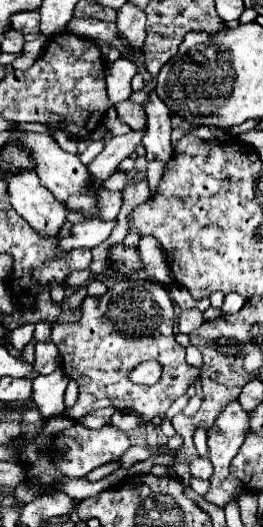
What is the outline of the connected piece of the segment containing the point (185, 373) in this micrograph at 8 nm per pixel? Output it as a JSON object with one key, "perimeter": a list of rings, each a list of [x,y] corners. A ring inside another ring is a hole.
{"perimeter":[[[122,280],[120,302],[100,302],[100,298],[86,296],[80,310],[82,316],[78,322],[56,324],[52,328],[52,340],[58,344],[62,368],[80,386],[76,404],[66,408],[66,416],[72,420],[80,420],[106,406],[134,410],[150,420],[152,416],[164,414],[200,376],[200,370],[184,360],[184,346],[174,340],[174,304],[164,286]],[[146,360],[156,360],[162,366],[162,376],[152,386],[134,384],[130,372]]]}

